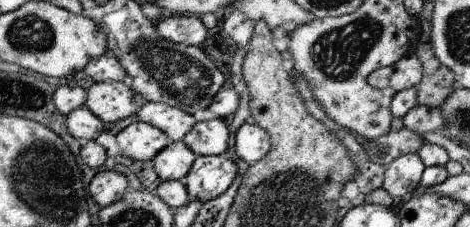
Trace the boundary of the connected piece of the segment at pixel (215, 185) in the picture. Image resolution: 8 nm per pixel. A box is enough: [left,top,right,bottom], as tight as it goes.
[183,155,237,202]

